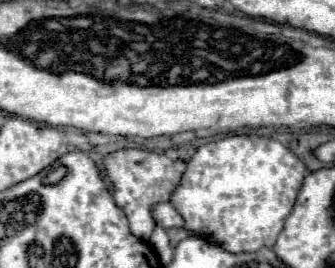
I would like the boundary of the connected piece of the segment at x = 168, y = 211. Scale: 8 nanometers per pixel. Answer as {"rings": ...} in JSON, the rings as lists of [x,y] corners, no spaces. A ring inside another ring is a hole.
{"rings":[[[158,203],[152,207],[152,217],[156,219],[156,223],[164,229],[180,229],[184,227],[184,221],[180,217],[180,213],[174,209],[172,203]]]}

